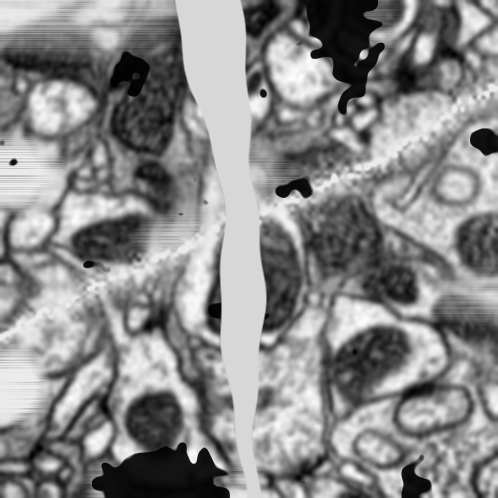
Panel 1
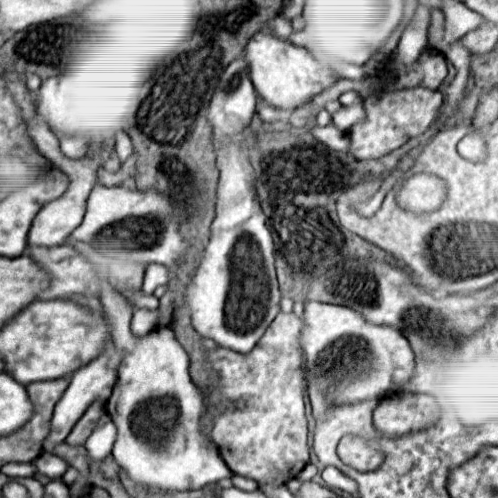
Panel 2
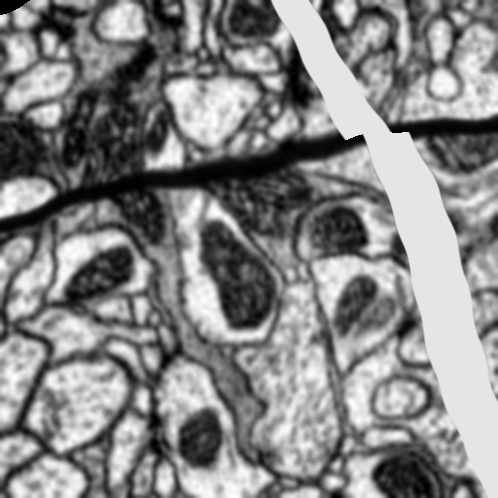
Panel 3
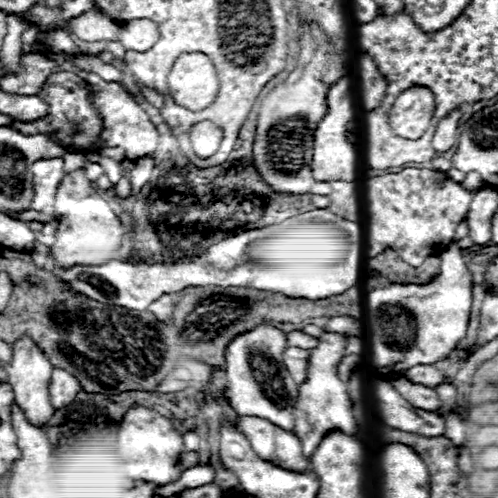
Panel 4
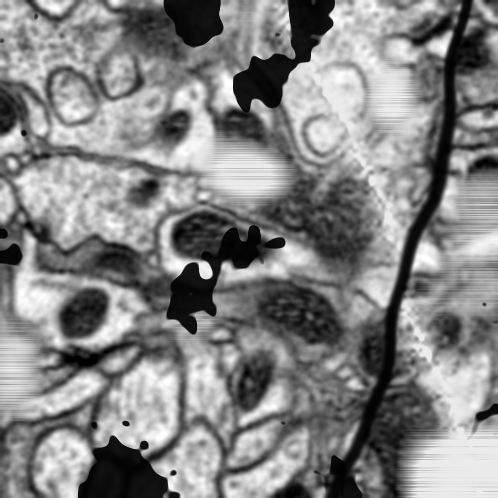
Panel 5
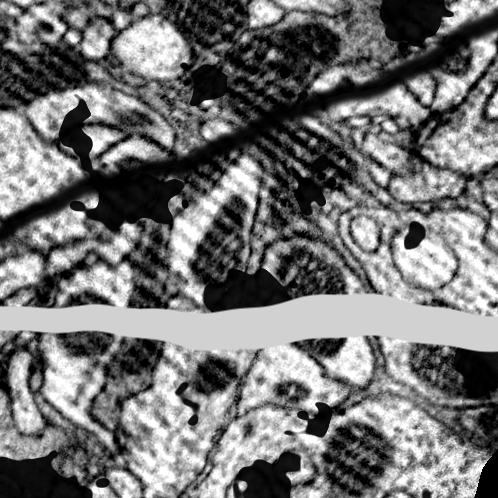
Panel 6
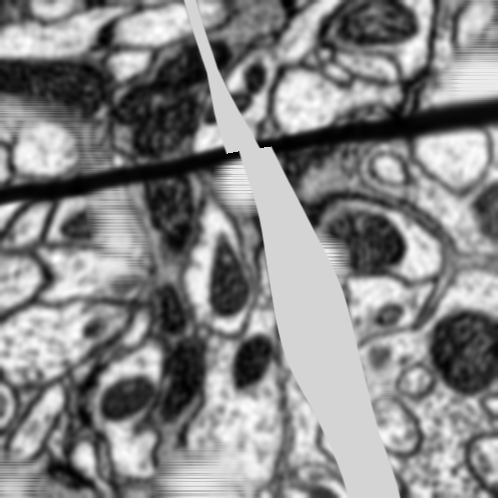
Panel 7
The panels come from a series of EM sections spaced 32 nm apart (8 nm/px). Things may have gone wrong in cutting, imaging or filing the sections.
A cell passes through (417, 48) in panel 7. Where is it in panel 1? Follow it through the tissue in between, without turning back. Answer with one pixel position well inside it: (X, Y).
(387, 3)

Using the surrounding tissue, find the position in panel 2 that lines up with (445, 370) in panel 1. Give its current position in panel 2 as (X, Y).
(413, 377)

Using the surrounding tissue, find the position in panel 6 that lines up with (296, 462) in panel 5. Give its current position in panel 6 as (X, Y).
(105, 95)

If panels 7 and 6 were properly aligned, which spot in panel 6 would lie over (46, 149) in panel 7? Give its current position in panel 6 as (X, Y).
(150, 51)

